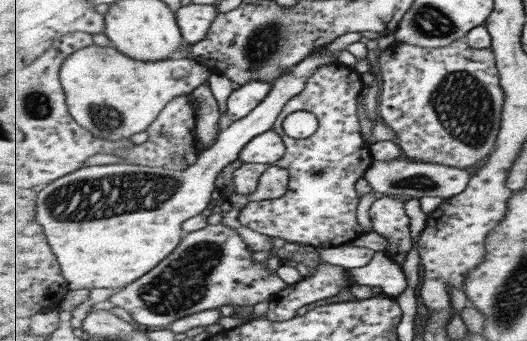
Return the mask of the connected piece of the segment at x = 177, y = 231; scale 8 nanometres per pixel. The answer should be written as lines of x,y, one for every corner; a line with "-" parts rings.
327,47
317,49
312,55
305,58
303,62
297,63
295,67
292,67
289,73
281,75
279,79
276,79
273,82
271,92
269,92
267,99
257,109
254,109
245,119
231,121
230,126
218,134
215,143
213,143
210,148
200,152
197,163
187,167
185,170
171,170
165,167
139,164
85,166
81,168
81,170
77,170
75,173
57,179
57,184
52,182
46,187
40,188
37,198
36,220
40,222
41,227
44,229
44,233
48,236
48,241
52,246
53,252
56,252
64,277
69,281
70,290
81,290
81,288
87,288
87,290
93,290
93,288
125,289
129,284
135,283
135,280
139,280
141,276
145,276
147,272
151,272
155,267
160,266
163,260
167,259
172,252
176,251
177,246
181,244
181,241
184,239
185,233
183,232
183,222
187,222
189,218
193,218
193,216
197,216
197,214
202,214
207,210
206,208
209,208
209,204
211,204
211,200
213,200
211,196
213,196
215,188
217,189
217,178
219,178
219,174
223,172
223,168
227,168
227,166
239,159
240,155
244,152
245,146
248,146
253,138
274,128
274,125
277,123
278,117
281,115
281,112
283,112
284,107
295,98
295,96
298,96
308,84
307,78
309,78
311,74
315,74
319,66
325,66
325,64
331,64
331,62
337,61
337,56
335,55
336,53
329,52

